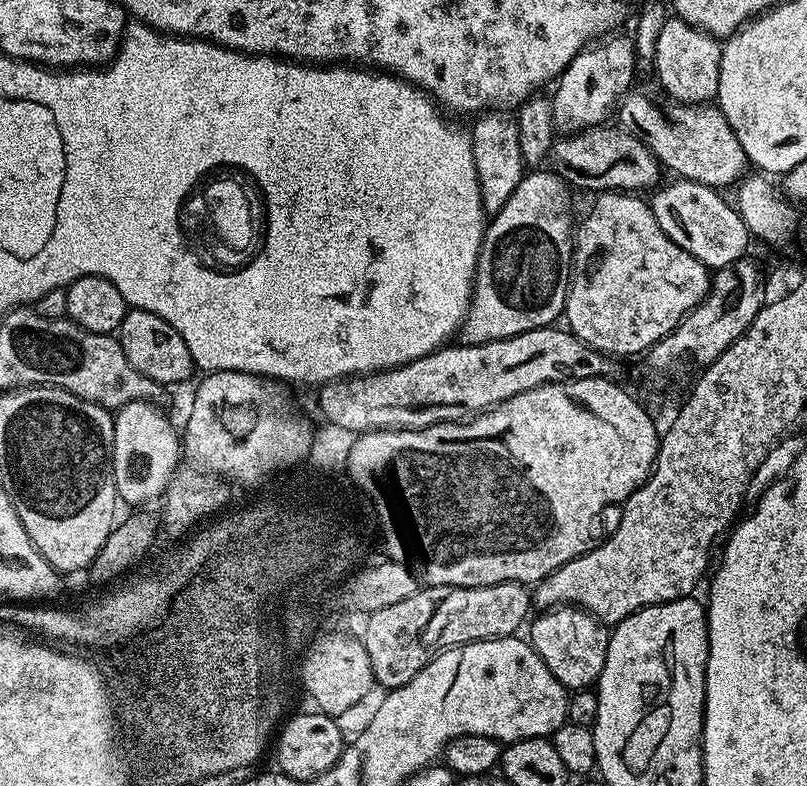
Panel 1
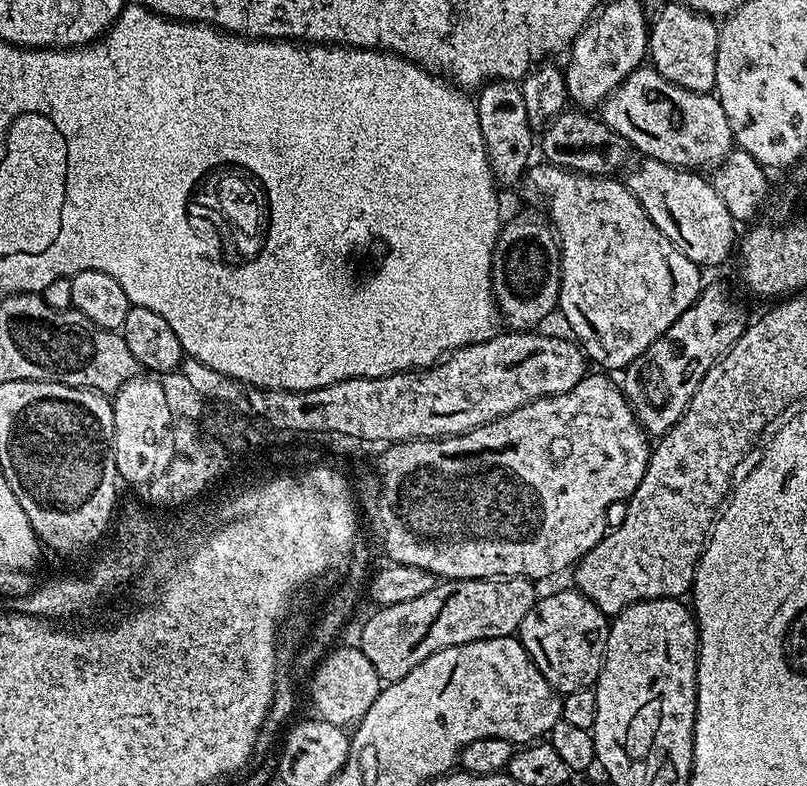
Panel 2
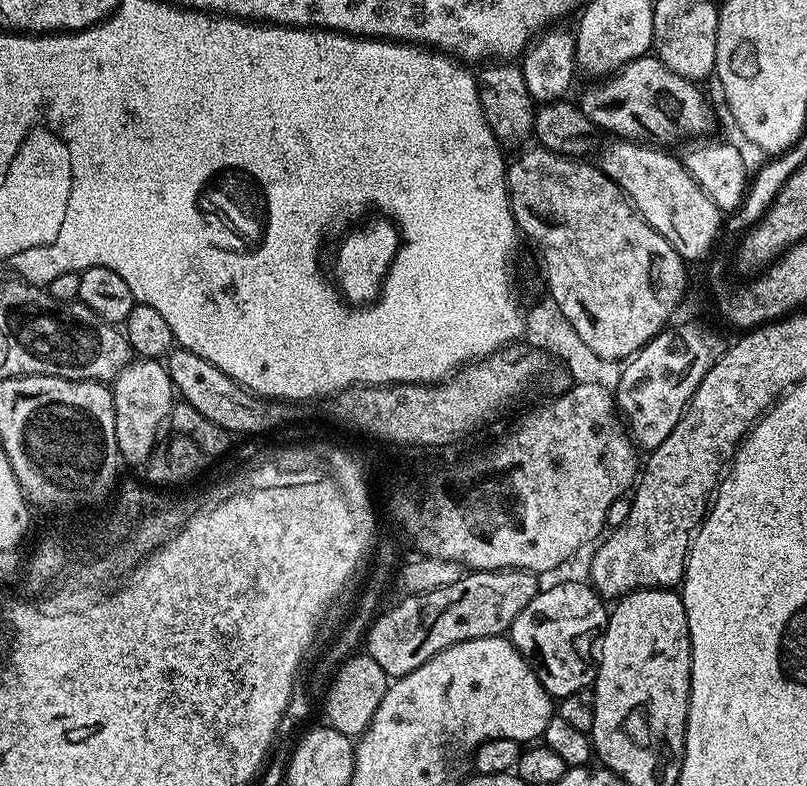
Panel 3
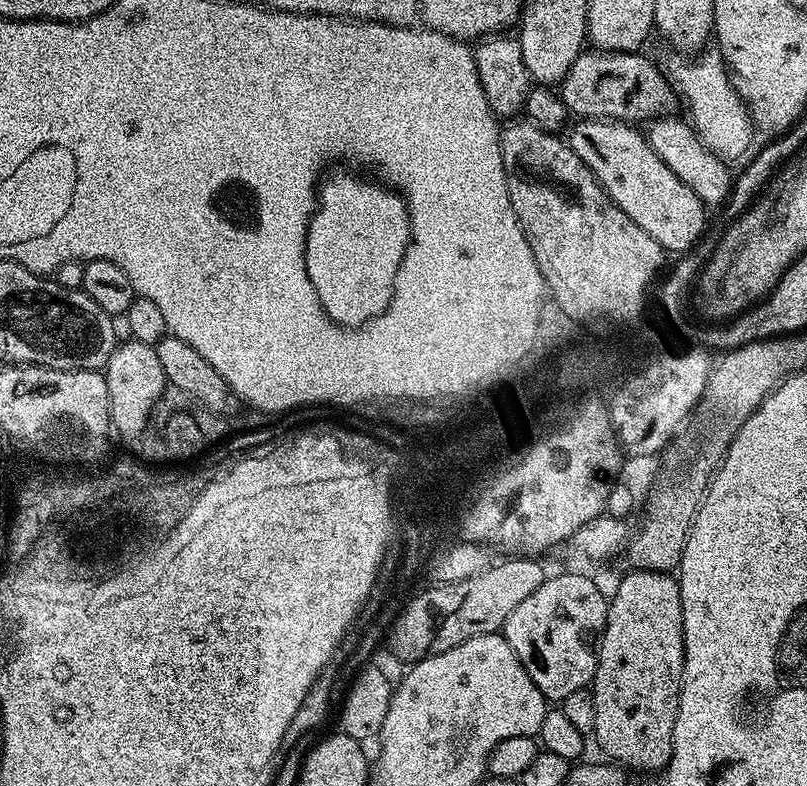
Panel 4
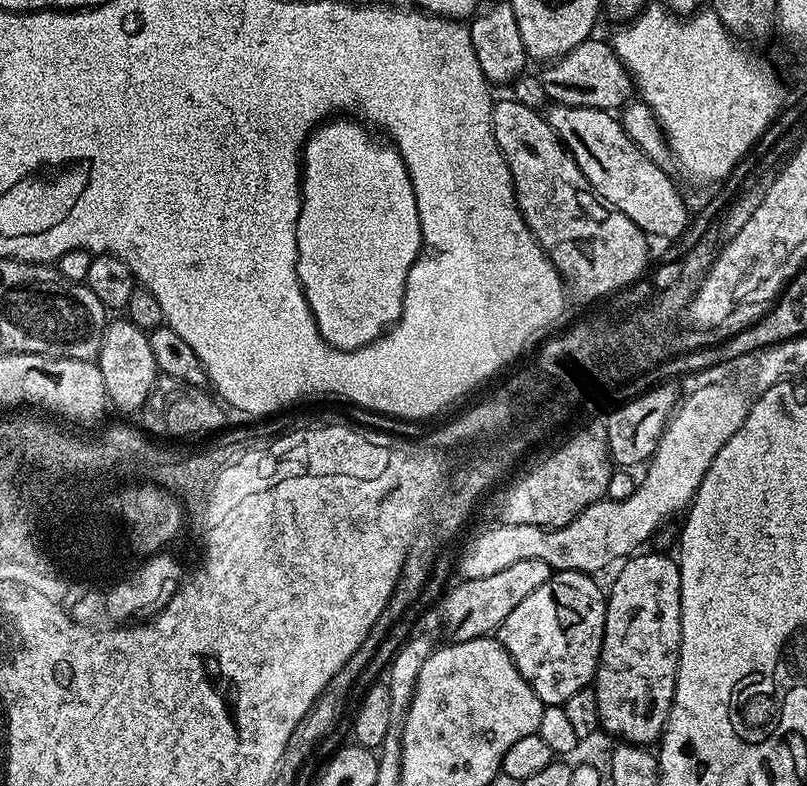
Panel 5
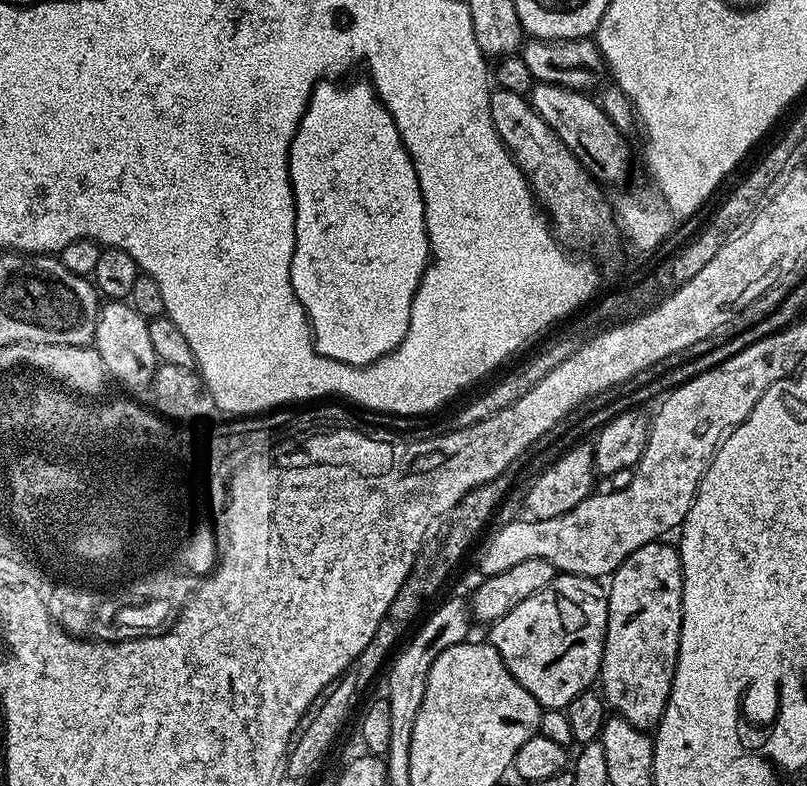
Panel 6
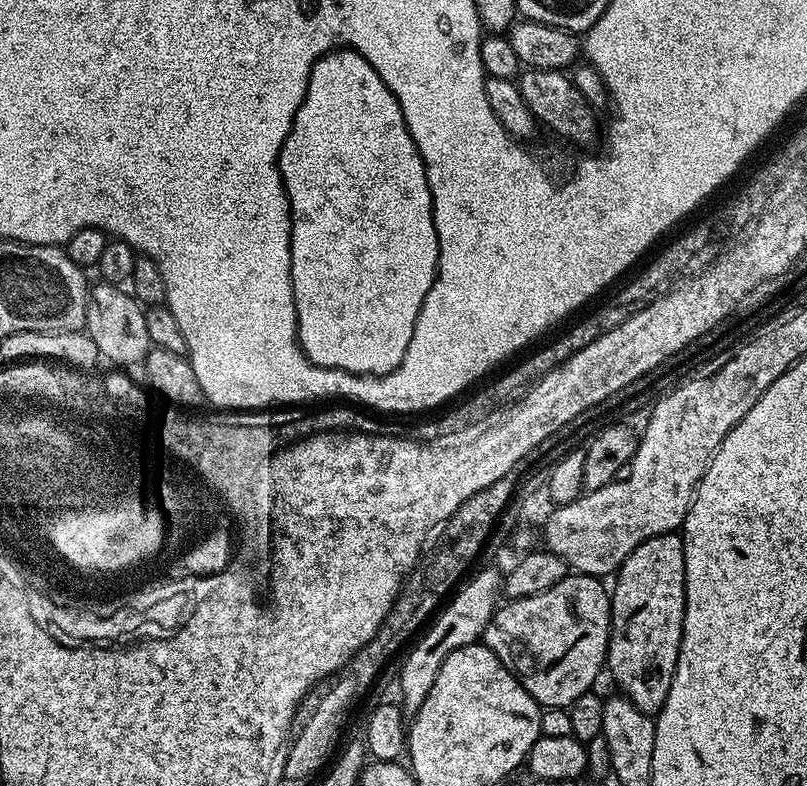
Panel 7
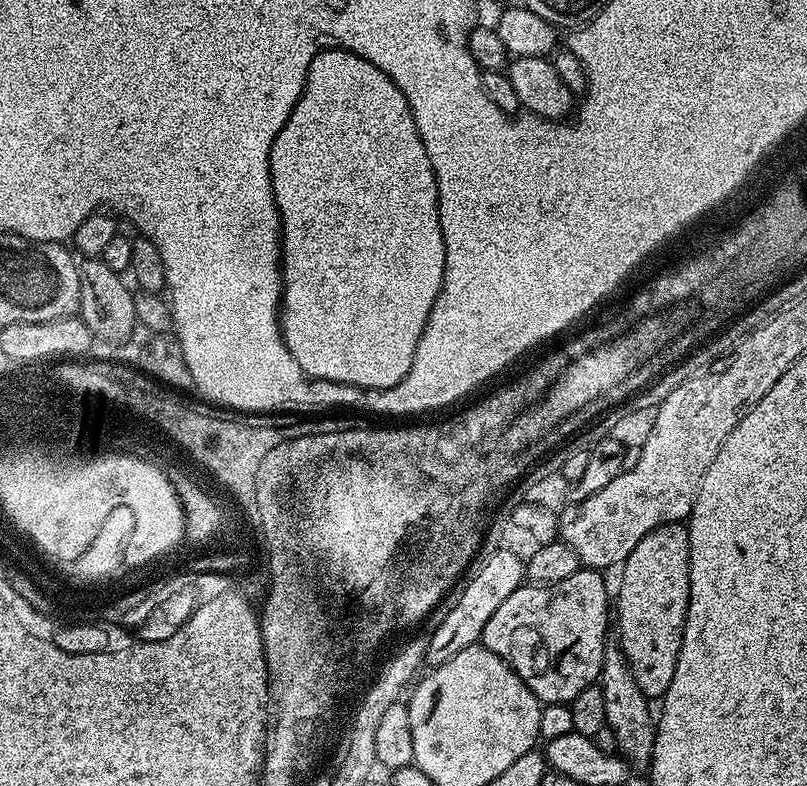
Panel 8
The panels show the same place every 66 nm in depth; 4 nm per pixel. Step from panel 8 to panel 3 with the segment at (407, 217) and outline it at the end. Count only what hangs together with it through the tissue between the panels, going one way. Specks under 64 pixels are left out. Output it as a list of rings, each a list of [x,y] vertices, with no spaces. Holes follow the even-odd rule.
[[[375,218],[369,224],[361,223],[340,244],[336,252],[335,287],[349,305],[367,306],[380,295],[386,274],[400,248],[400,234],[395,224],[387,218]]]

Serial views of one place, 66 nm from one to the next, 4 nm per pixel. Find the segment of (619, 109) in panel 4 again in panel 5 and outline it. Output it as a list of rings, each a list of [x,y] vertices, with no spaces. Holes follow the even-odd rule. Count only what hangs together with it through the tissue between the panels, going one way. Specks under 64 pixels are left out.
[[[596,39],[582,41],[578,46],[574,46],[574,50],[545,63],[541,67],[544,69],[539,69],[538,75],[549,101],[568,106],[601,108],[604,112],[619,110],[628,103],[634,92],[628,67],[616,57],[616,52],[607,39]]]

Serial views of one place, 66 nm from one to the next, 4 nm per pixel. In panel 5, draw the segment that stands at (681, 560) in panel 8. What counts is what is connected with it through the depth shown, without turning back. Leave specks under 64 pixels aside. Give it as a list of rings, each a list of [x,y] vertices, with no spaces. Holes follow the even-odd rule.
[[[660,552],[633,555],[619,565],[620,573],[606,592],[604,645],[596,668],[594,687],[598,694],[600,727],[626,744],[652,746],[664,735],[672,699],[676,693],[676,675],[680,665],[680,565]]]

